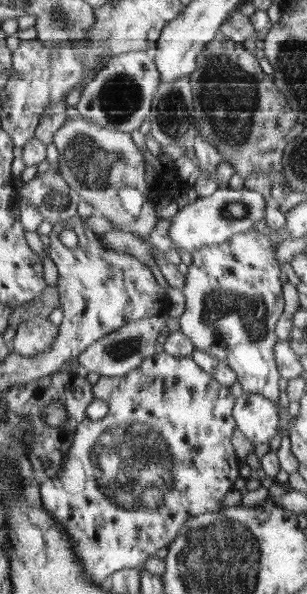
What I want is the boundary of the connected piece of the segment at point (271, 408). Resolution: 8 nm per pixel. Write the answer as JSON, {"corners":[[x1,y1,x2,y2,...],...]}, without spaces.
{"corners":[[243,392,233,409,237,429,253,444,270,443,280,431,278,408,273,399]]}

